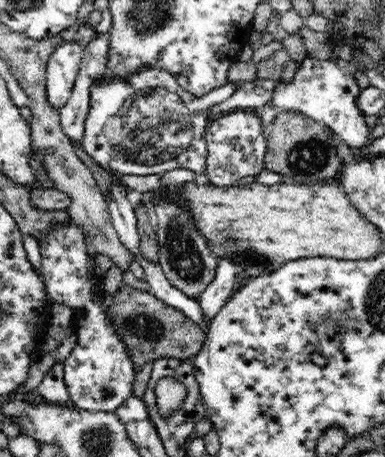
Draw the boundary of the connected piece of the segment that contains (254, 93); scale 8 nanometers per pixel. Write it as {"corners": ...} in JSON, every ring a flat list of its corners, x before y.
{"corners":[[259,78,241,82,239,88,229,99,210,109,211,119,233,112,261,111,263,106,271,100,277,84,278,81]]}

